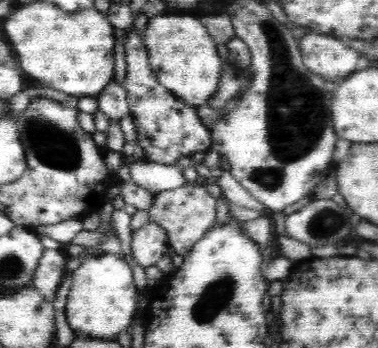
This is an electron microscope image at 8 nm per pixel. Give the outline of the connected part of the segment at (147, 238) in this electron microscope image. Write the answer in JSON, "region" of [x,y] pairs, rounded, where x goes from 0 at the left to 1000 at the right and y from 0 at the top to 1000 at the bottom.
{"region":[[[394,632],[349,670],[347,721],[354,747],[376,767],[413,761],[450,710],[442,670],[426,647]]]}

